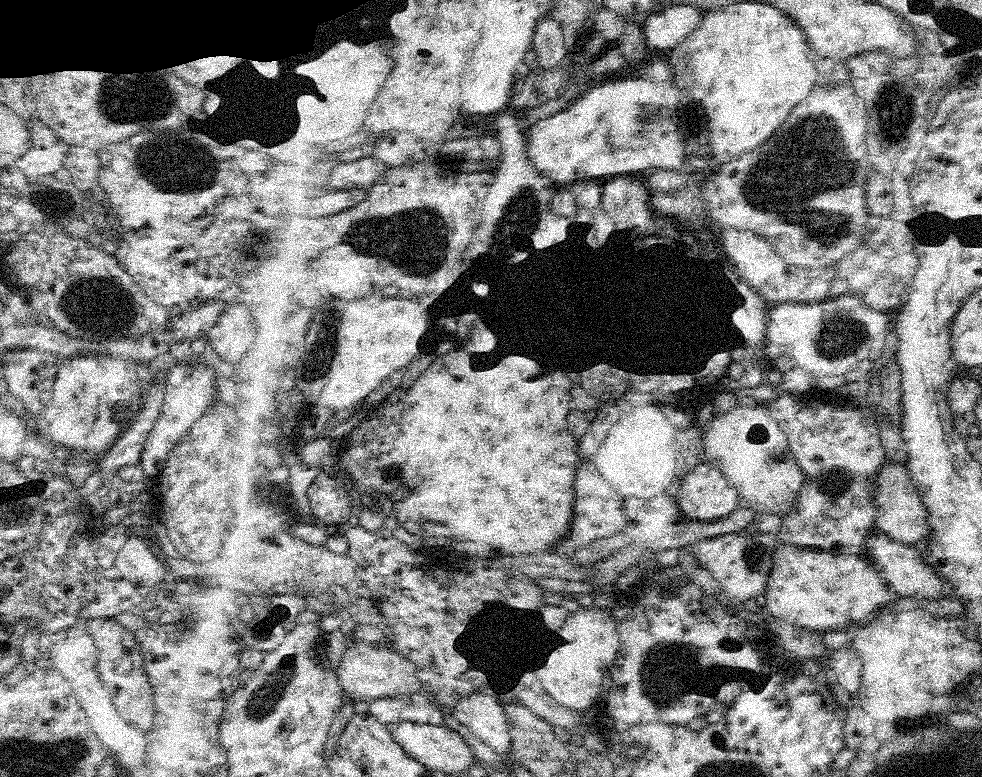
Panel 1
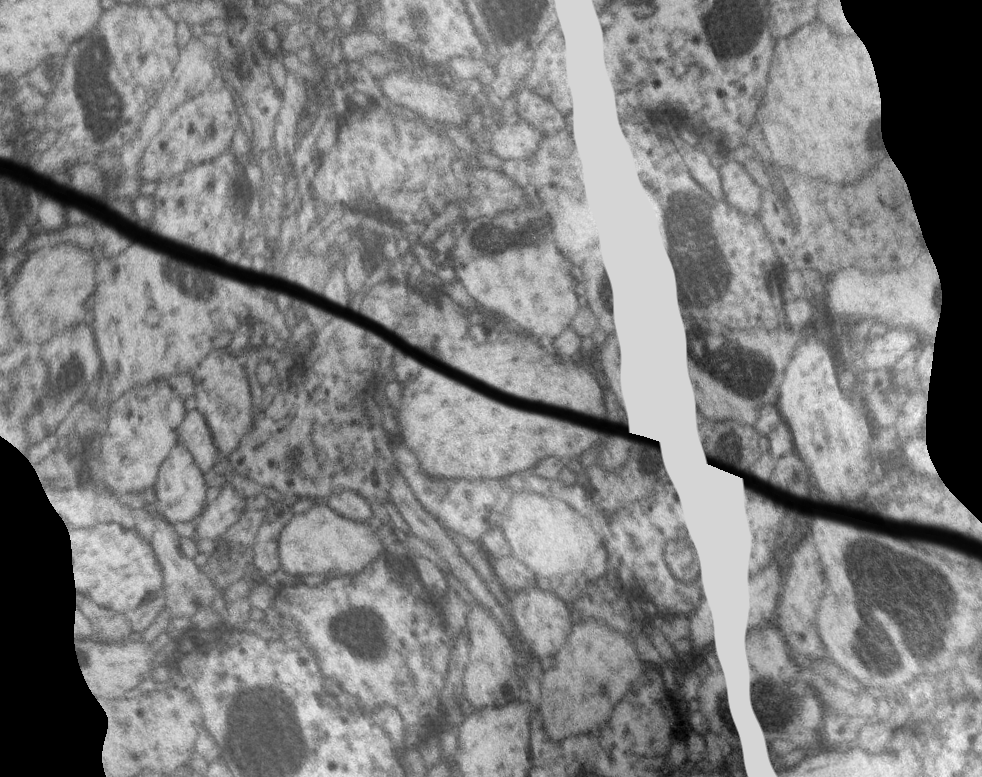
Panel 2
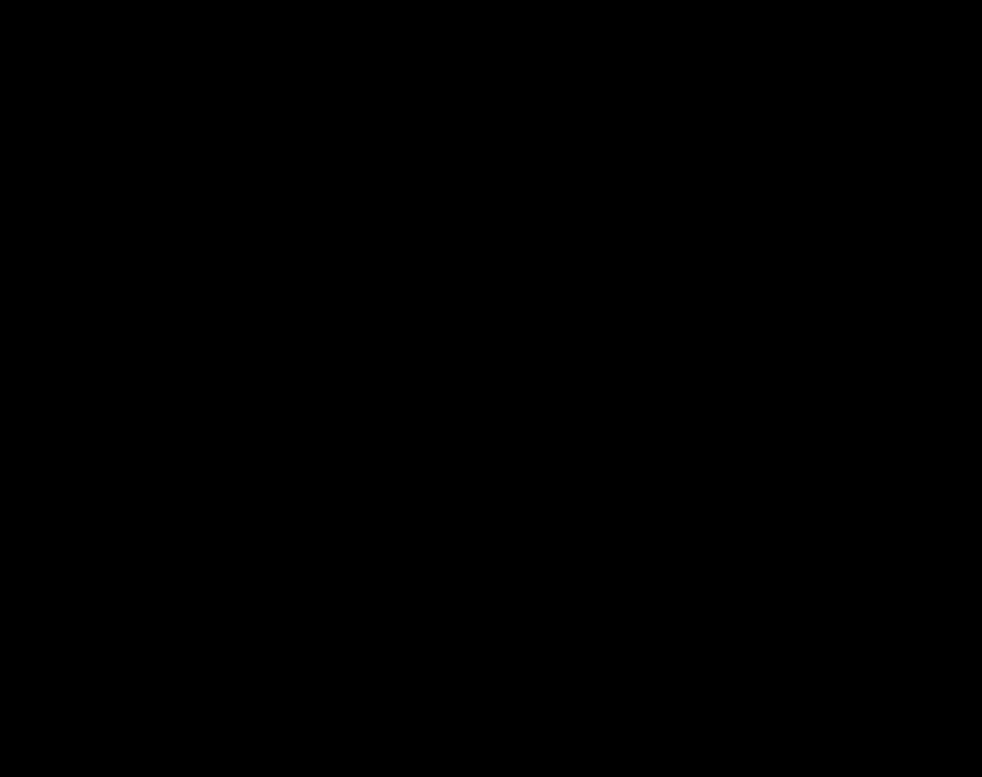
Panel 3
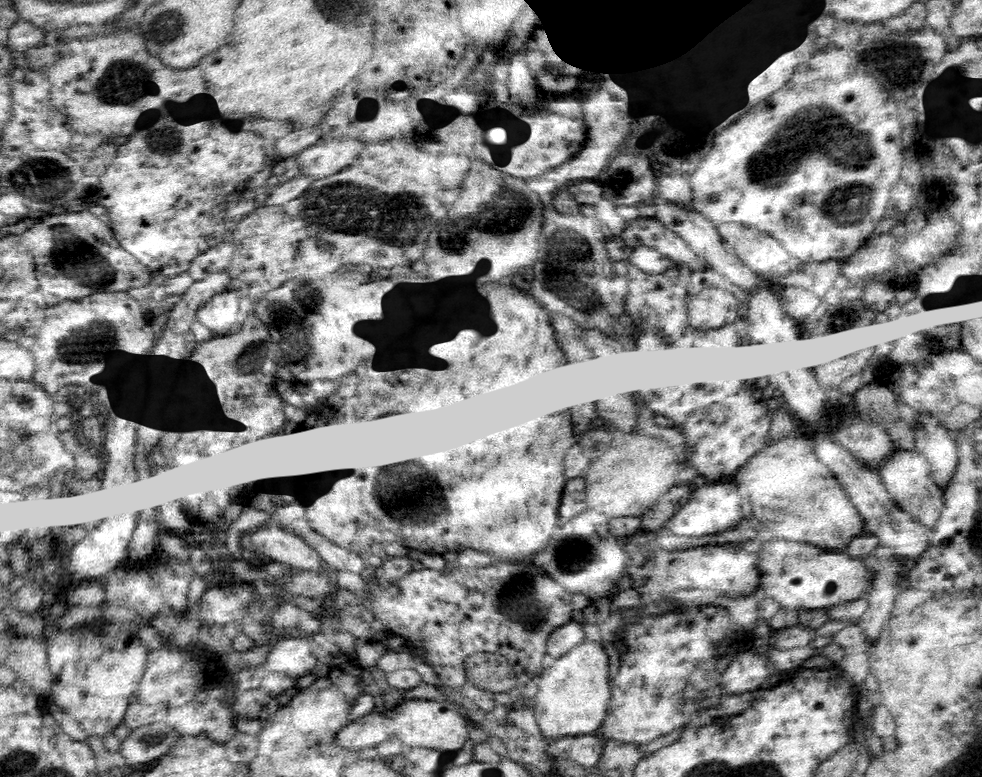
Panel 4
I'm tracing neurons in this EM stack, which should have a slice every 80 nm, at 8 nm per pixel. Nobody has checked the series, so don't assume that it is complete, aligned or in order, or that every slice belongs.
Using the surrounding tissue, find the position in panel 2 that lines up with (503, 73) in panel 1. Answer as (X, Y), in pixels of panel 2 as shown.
(864, 304)

